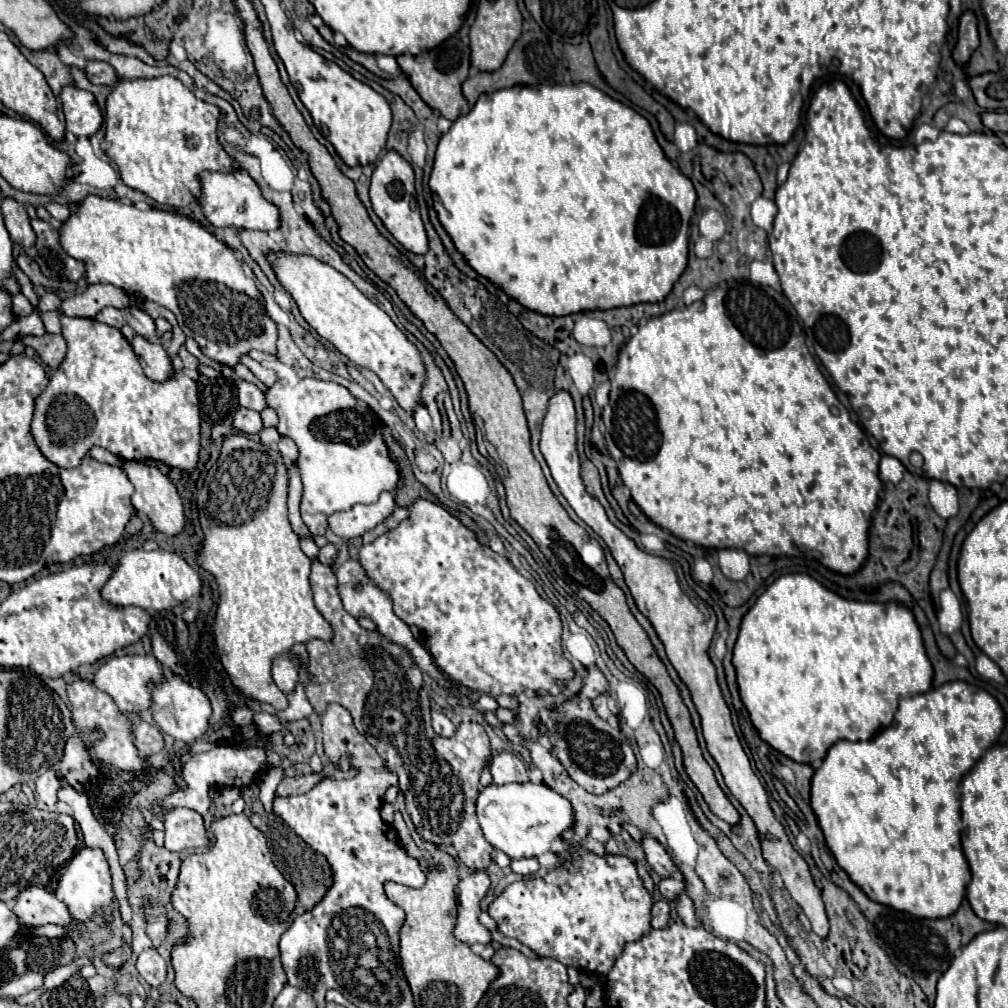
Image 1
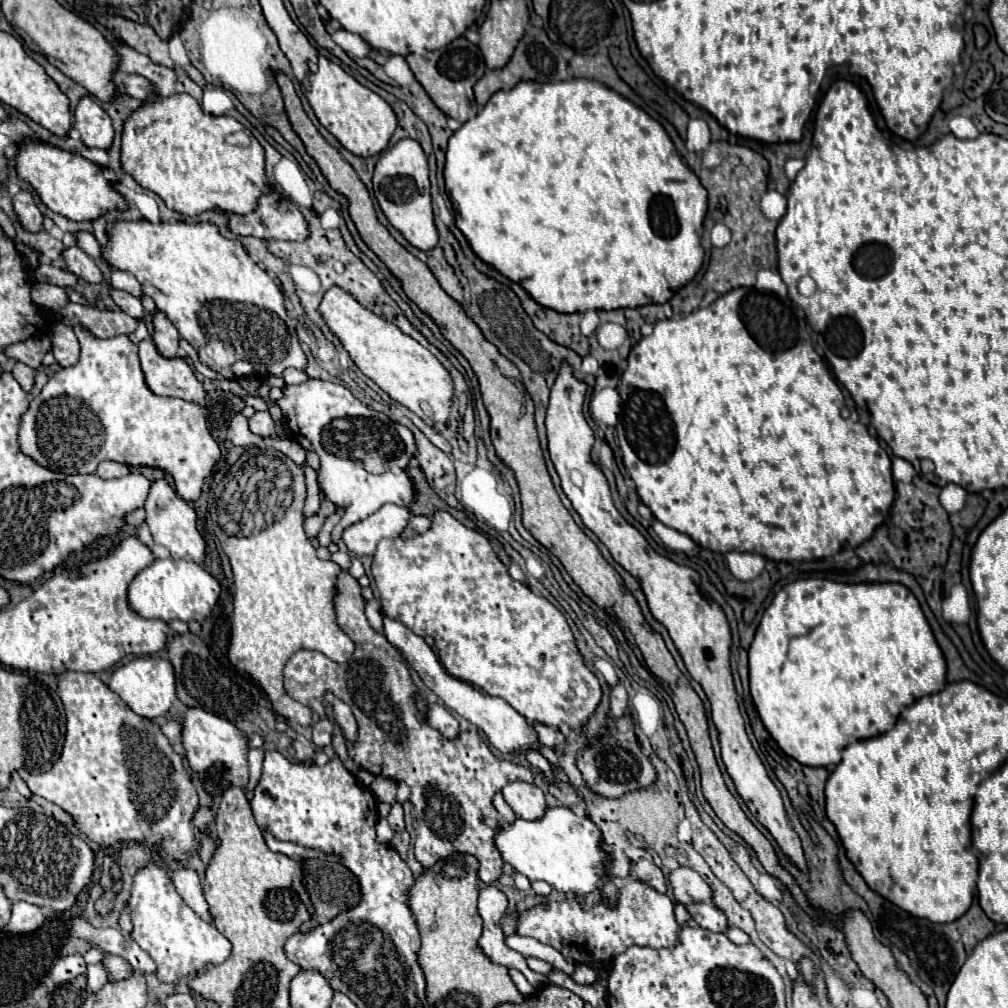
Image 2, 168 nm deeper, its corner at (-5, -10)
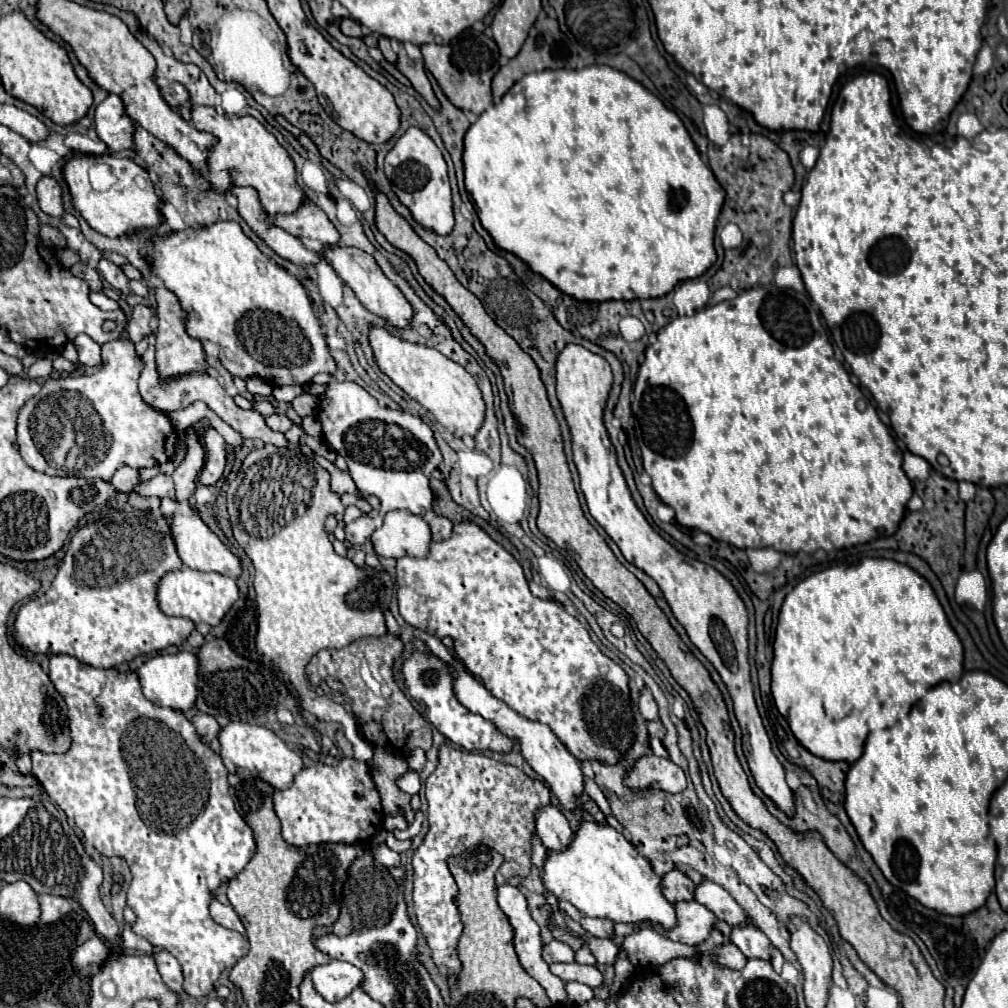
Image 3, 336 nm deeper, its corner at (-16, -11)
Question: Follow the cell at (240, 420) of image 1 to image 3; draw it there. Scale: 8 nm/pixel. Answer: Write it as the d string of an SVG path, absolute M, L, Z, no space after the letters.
M274 413L274 415L266 417L266 425L268 425L272 431L280 431L280 433L286 433L286 431L290 429L292 421L290 421L286 415L282 415L282 413Z

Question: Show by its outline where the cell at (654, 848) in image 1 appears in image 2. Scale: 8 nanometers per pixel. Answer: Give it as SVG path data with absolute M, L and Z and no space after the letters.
M679 866L677 870L671 872L669 880L671 880L671 888L673 888L675 900L681 902L683 906L709 902L713 898L711 886L691 868Z

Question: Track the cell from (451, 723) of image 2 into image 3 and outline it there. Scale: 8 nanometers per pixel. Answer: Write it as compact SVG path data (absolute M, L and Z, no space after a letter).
M412 653L410 659L404 661L404 679L408 685L408 691L412 699L424 709L428 721L452 743L460 745L466 751L482 751L482 749L492 749L492 751L510 751L514 747L514 741L502 735L490 721L482 719L480 715L470 713L466 707L458 703L458 699L452 693L452 677L450 677L450 667L444 665L440 659L424 653Z

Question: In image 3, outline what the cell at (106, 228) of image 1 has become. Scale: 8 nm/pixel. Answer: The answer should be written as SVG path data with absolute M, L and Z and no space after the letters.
M218 221L208 227L188 227L170 235L152 237L150 255L152 273L162 279L164 287L180 299L182 311L188 315L186 331L192 339L212 341L234 353L234 371L242 379L258 375L268 385L306 385L320 371L334 373L336 365L328 353L320 321L312 311L306 289L286 269L260 253L256 243L248 239L236 221Z

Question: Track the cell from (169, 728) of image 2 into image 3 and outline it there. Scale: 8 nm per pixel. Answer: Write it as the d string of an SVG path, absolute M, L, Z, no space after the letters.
M198 713L198 715L194 715L190 721L192 721L192 725L196 727L196 733L200 735L200 739L202 739L204 743L212 743L212 739L218 735L220 725L218 725L216 717L206 715L206 713Z

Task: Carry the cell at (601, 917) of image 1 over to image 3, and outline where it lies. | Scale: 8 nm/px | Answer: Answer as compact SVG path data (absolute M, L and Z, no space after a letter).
M696 901L674 903L674 907L676 907L676 927L672 931L660 931L660 927L656 927L656 923L642 923L642 927L650 927L658 935L662 935L670 941L678 941L678 943L686 943L686 945L702 943L708 937L712 925L716 921L714 913Z

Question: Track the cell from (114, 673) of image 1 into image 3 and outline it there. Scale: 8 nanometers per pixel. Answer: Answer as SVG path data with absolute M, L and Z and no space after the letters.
M180 651L176 655L156 655L148 659L138 671L138 679L144 691L144 697L150 703L160 707L172 707L176 711L188 711L196 701L196 685L198 685L198 659L196 653Z

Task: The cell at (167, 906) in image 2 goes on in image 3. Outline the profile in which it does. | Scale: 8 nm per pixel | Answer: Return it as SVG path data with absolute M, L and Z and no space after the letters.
M52 655L48 675L50 675L56 691L64 697L64 701L68 705L72 747L64 755L46 755L46 753L40 753L40 751L30 753L32 773L38 779L38 783L46 789L48 797L66 813L68 819L72 819L76 823L76 827L82 831L82 835L88 843L92 843L106 857L120 855L128 861L128 867L132 871L132 885L128 889L128 905L134 909L134 913L138 917L136 923L132 925L132 931L138 937L146 939L148 943L158 945L158 947L166 949L168 953L172 953L178 959L178 963L182 965L182 973L184 973L182 989L192 997L204 997L214 989L214 981L220 977L220 973L230 969L238 959L242 959L248 953L248 939L242 933L230 931L230 929L214 923L210 913L208 913L208 903L214 899L214 889L222 881L226 881L230 877L236 877L246 867L246 863L252 859L252 855L256 853L256 843L254 843L254 837L252 837L252 829L246 825L246 821L234 809L230 789L228 789L228 781L226 781L228 771L224 769L220 757L208 745L204 745L200 741L200 737L196 735L196 729L192 727L192 723L180 711L158 707L158 705L144 699L136 673L120 673L116 669L94 669L90 665L78 663L70 655Z

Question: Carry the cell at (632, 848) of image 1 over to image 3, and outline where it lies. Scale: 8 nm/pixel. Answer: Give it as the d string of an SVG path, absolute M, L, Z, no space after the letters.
M674 869L674 871L670 871L670 873L666 873L662 877L660 887L664 891L664 897L670 903L674 903L674 901L682 901L682 899L684 901L690 901L694 897L694 887L696 885L682 871Z

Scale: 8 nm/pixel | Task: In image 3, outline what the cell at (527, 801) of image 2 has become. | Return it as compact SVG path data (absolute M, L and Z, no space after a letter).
M552 803L536 809L536 833L540 835L544 847L554 851L564 849L572 839L572 829L564 813Z

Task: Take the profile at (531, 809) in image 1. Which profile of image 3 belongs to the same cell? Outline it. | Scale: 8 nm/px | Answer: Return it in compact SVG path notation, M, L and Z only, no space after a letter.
M580 821L574 829L572 843L564 851L546 853L542 883L556 897L570 901L588 917L606 917L612 921L636 923L650 919L672 929L676 925L676 915L672 903L660 893L660 877L652 871L646 857L630 845L630 841L612 829L596 821Z

